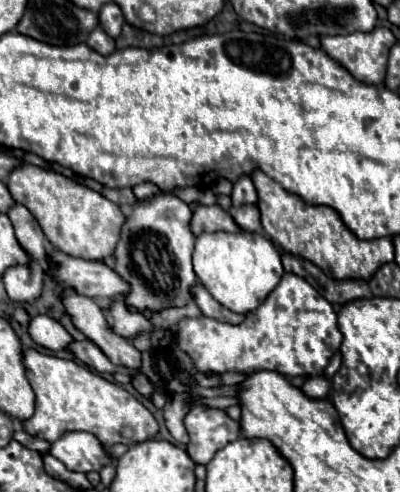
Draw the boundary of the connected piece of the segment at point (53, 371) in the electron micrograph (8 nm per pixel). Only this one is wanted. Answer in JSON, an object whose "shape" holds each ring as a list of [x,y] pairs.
{"shape":[[[24,349],[22,363],[36,393],[34,415],[22,421],[28,435],[54,443],[66,431],[88,431],[96,435],[106,447],[112,447],[116,443],[142,443],[146,439],[154,439],[158,433],[156,419],[136,397],[132,397],[120,385],[106,381],[88,367],[78,365],[72,359],[38,353],[36,349]]]}

